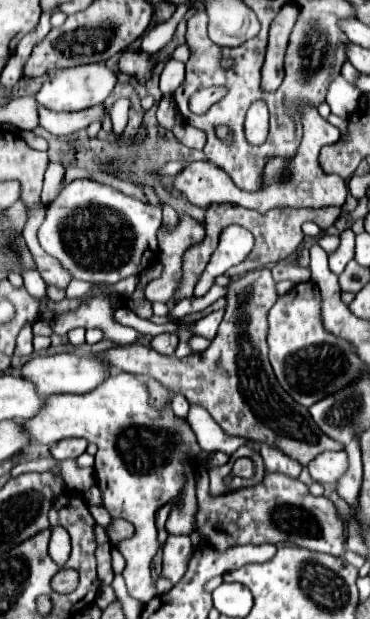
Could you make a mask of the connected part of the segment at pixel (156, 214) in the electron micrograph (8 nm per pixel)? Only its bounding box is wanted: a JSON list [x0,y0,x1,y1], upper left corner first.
[38,178,162,284]

